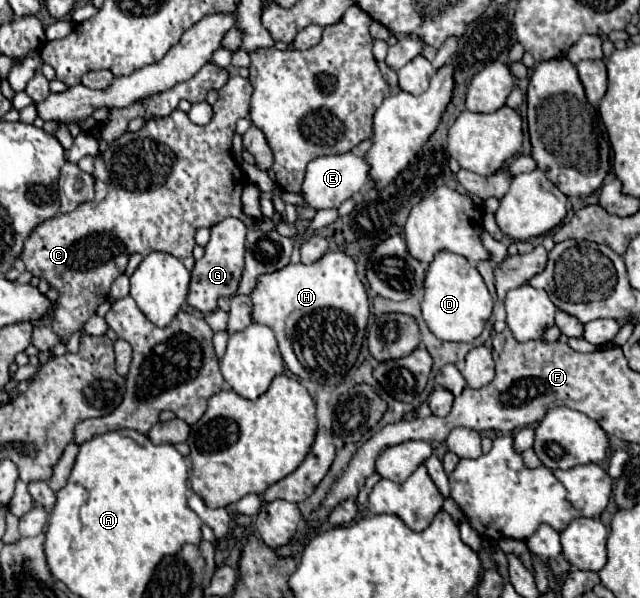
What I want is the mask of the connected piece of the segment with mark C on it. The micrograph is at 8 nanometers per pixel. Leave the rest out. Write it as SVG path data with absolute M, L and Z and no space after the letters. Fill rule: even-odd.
M232 74L230 80L218 90L214 116L206 126L198 126L188 118L186 112L174 110L166 118L148 120L138 132L122 134L104 154L96 156L92 172L96 188L94 200L80 204L68 214L56 214L30 234L30 238L24 242L22 260L34 276L44 278L60 292L52 328L62 342L66 342L72 332L78 332L94 314L98 304L106 300L110 284L124 274L132 254L146 256L154 250L160 250L170 252L176 258L188 258L196 246L194 234L198 228L210 228L228 216L244 218L240 194L246 178L240 170L240 164L232 156L232 138L236 122L250 114L250 98L252 84L246 78Z

